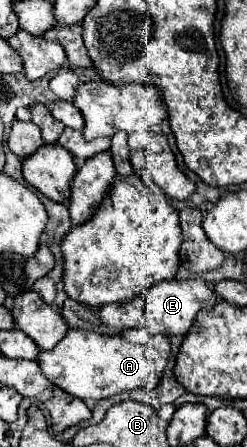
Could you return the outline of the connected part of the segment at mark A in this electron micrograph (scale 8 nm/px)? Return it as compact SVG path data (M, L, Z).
M70 328L52 350L40 350L38 366L42 374L52 384L60 386L64 392L78 396L84 402L94 402L120 394L124 390L134 388L154 390L156 384L160 382L168 356L170 356L170 340L164 334L150 336L148 344L134 344L118 334L108 336L90 330Z

